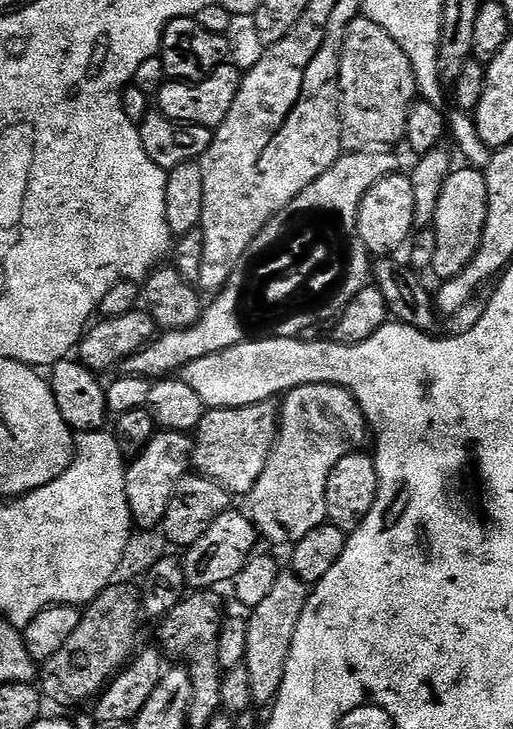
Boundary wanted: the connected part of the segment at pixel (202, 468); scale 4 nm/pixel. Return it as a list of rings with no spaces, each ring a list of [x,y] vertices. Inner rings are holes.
[[[272,400],[249,408],[214,408],[205,411],[194,429],[190,464],[199,475],[209,476],[233,497],[247,497],[260,476],[278,435],[278,408]]]

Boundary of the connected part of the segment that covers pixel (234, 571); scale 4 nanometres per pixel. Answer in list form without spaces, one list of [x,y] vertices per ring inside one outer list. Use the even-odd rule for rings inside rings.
[[[229,510],[214,518],[214,522],[210,522],[210,530],[206,530],[206,534],[202,534],[202,538],[198,538],[198,542],[183,553],[184,582],[189,589],[212,590],[220,586],[216,584],[235,581],[242,566],[253,555],[255,548],[252,547],[258,541],[258,533],[251,519],[243,511],[240,512]]]

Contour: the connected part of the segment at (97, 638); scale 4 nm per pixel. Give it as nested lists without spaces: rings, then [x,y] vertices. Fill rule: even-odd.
[[[119,582],[102,589],[92,599],[92,603],[83,609],[78,628],[74,634],[70,634],[70,638],[66,638],[66,646],[62,646],[58,654],[43,661],[38,672],[38,687],[43,699],[53,700],[64,708],[72,708],[83,700],[91,701],[99,697],[118,671],[116,656],[128,658],[133,655],[137,647],[136,631],[140,628],[140,620],[142,604],[137,589],[135,592],[130,585]]]

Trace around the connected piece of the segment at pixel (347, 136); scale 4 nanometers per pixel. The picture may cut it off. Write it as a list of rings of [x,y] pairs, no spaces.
[[[361,14],[350,22],[344,35],[344,49],[340,51],[340,139],[349,153],[361,150],[384,150],[406,137],[406,122],[413,104],[417,103],[416,79],[410,58],[378,26]]]

